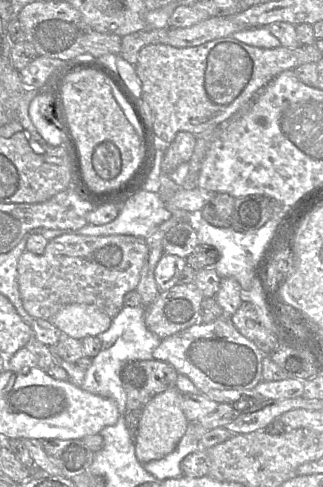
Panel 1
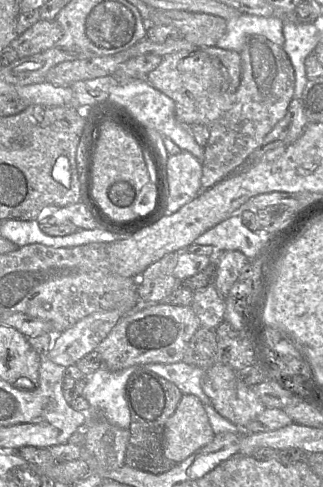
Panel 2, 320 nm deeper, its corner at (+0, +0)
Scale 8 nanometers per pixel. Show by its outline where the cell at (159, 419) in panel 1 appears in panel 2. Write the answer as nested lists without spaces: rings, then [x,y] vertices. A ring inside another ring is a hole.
[[[183,394],[164,427],[164,454],[180,463],[209,444],[214,436],[204,404],[195,395]]]

